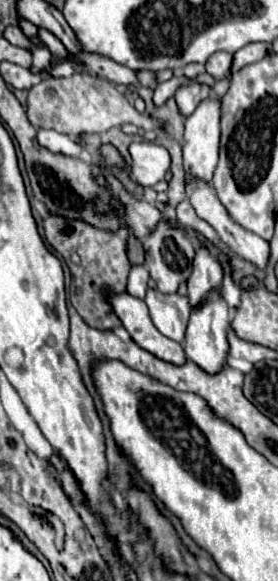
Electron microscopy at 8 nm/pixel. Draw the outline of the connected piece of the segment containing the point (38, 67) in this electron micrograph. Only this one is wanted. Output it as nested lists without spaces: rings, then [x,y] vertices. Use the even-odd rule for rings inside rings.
[[[35,45],[35,49],[31,53],[33,53],[33,65],[31,65],[29,71],[35,73],[35,75],[39,75],[39,73],[43,73],[49,67],[49,63],[53,61],[53,57],[51,57],[49,49],[43,47],[43,45]]]

